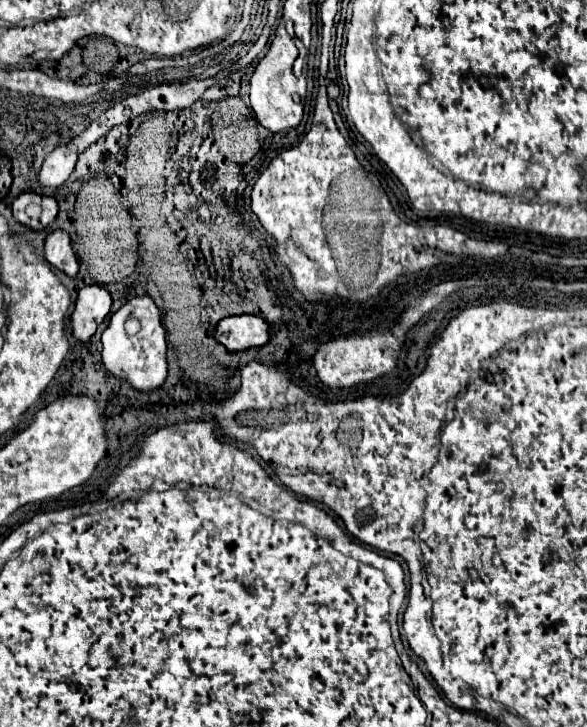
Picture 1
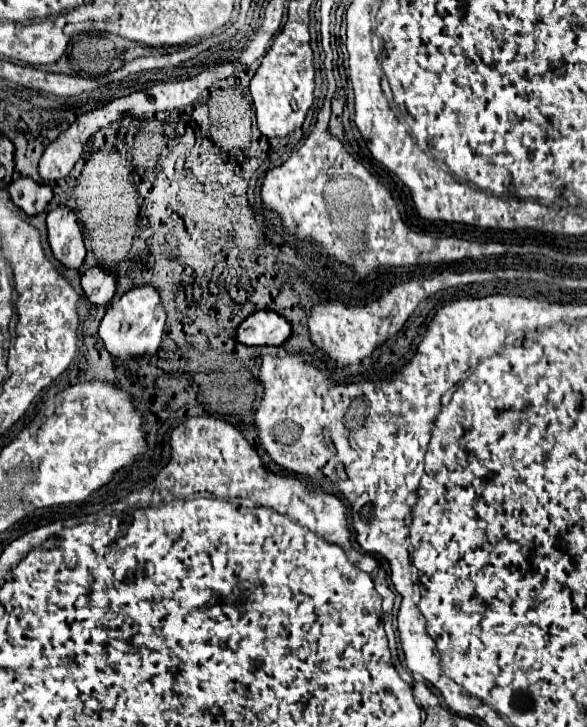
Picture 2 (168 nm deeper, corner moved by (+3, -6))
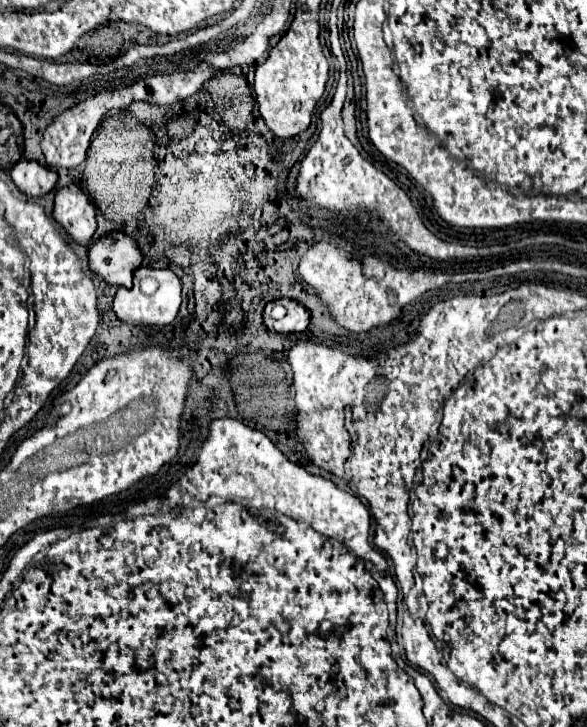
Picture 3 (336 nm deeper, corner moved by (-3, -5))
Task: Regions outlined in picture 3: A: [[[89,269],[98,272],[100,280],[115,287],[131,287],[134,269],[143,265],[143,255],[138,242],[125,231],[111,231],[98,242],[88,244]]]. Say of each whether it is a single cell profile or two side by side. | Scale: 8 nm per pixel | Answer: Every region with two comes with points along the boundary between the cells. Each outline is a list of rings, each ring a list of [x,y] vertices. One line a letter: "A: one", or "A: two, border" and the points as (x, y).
A: one

